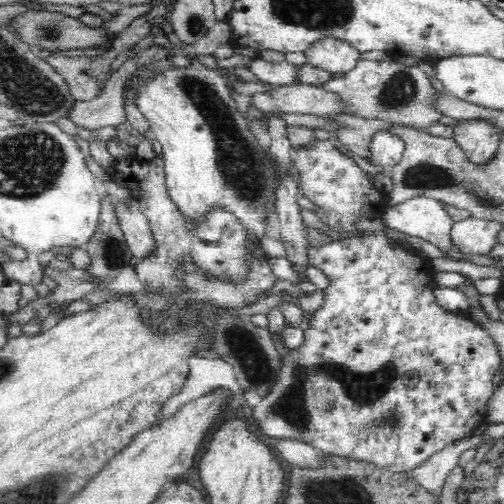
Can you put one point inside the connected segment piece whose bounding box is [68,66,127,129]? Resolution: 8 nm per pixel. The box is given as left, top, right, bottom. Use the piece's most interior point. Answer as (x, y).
(106, 109)

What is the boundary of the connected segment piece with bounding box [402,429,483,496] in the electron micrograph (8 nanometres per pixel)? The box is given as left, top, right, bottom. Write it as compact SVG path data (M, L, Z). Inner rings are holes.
M475 429L472 435L449 444L440 452L430 456L421 466L408 470L402 475L406 475L408 479L414 479L420 487L424 487L434 496L440 496L448 474L458 465L460 455L470 448L476 449L482 442L483 436L479 429Z

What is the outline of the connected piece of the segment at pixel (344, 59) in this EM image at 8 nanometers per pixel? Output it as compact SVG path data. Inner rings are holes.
M326 38L310 44L304 52L307 64L330 73L346 73L361 60L361 52L344 40Z

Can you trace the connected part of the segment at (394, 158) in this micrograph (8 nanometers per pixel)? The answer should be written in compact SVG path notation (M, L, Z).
M390 128L376 130L370 142L370 160L372 164L383 165L387 169L401 164L405 159L405 144Z

